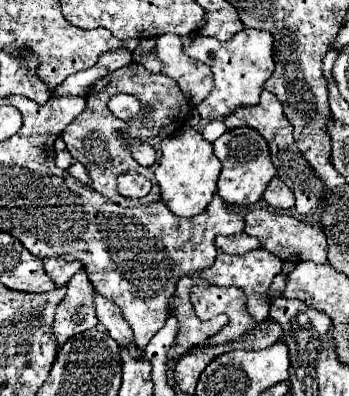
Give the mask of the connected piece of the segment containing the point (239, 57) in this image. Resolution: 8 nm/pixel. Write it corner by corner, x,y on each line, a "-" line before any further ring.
241,29
229,41
213,41
203,35
181,37
183,51
201,63
205,63
213,73
213,89
203,103
195,105
203,119
221,119
233,113
239,105
257,105
263,83
273,73
273,35
259,29

